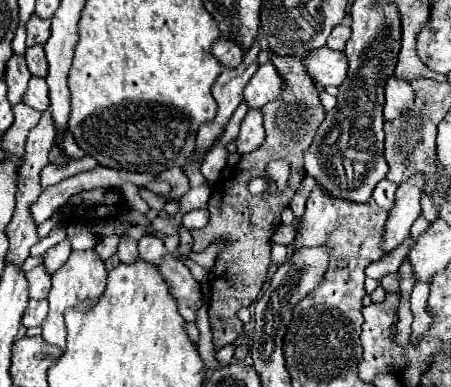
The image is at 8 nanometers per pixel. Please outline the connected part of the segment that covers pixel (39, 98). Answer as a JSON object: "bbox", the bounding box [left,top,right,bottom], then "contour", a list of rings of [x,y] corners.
{"bbox":[23,77,49,111],"contour":[[[31,77],[29,81],[29,87],[23,95],[23,103],[27,103],[29,107],[37,109],[37,111],[47,111],[49,107],[49,97],[47,97],[47,83],[45,79],[39,79],[39,77]]]}

